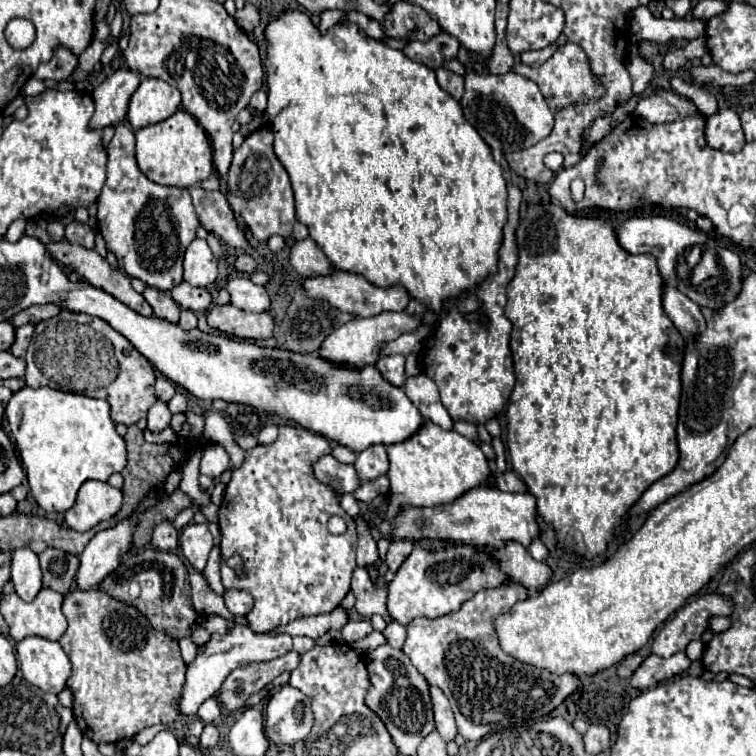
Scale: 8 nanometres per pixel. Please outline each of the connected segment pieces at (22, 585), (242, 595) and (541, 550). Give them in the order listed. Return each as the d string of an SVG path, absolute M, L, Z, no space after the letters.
M30 547L12 551L12 583L24 601L32 601L42 589L40 559Z
M238 589L226 591L226 609L234 615L248 615L248 611L252 611L252 603L254 599L246 591L238 591Z
M534 539L530 545L528 545L528 553L536 559L536 561L542 561L548 557L548 549L542 545L540 539Z

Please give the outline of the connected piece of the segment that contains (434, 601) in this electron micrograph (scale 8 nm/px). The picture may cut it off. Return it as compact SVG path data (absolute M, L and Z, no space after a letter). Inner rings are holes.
M446 545L438 551L424 551L424 547L414 547L410 557L398 569L394 581L388 585L388 613L402 625L408 625L416 617L436 619L458 611L460 605L480 589L502 587L506 579L508 577L500 569L500 563L480 547Z

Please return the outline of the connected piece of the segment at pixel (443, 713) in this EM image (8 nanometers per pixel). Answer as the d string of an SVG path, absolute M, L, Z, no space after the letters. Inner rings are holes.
M430 685L430 697L432 697L432 707L434 707L434 719L436 719L436 729L442 735L444 741L452 741L456 737L456 723L454 723L454 715L450 711L450 703L446 699L446 695L438 689Z

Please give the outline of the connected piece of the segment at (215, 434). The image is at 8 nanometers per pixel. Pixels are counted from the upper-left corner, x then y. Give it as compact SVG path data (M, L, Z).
M210 413L206 417L206 421L204 421L204 437L208 441L220 443L228 451L230 461L232 461L232 469L242 463L244 451L236 445L234 437L232 437L232 427L226 423L226 419L222 417L222 413Z

